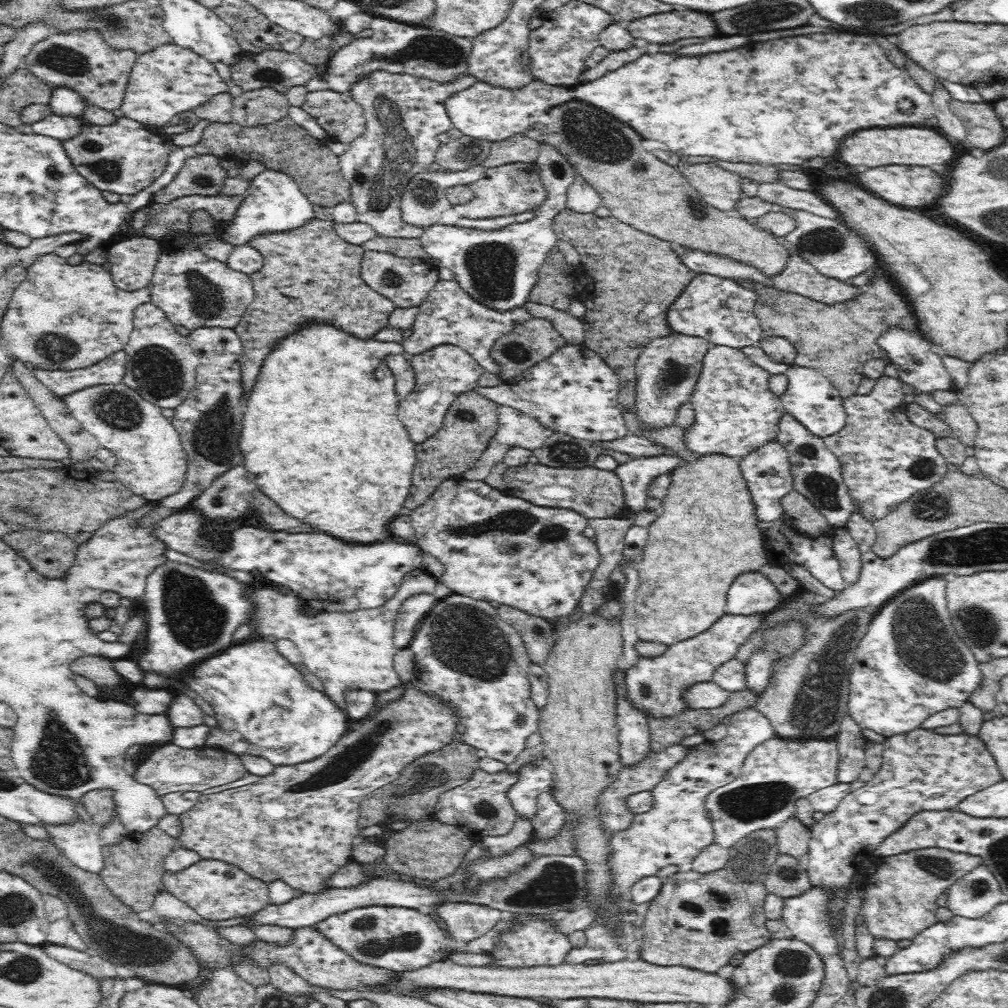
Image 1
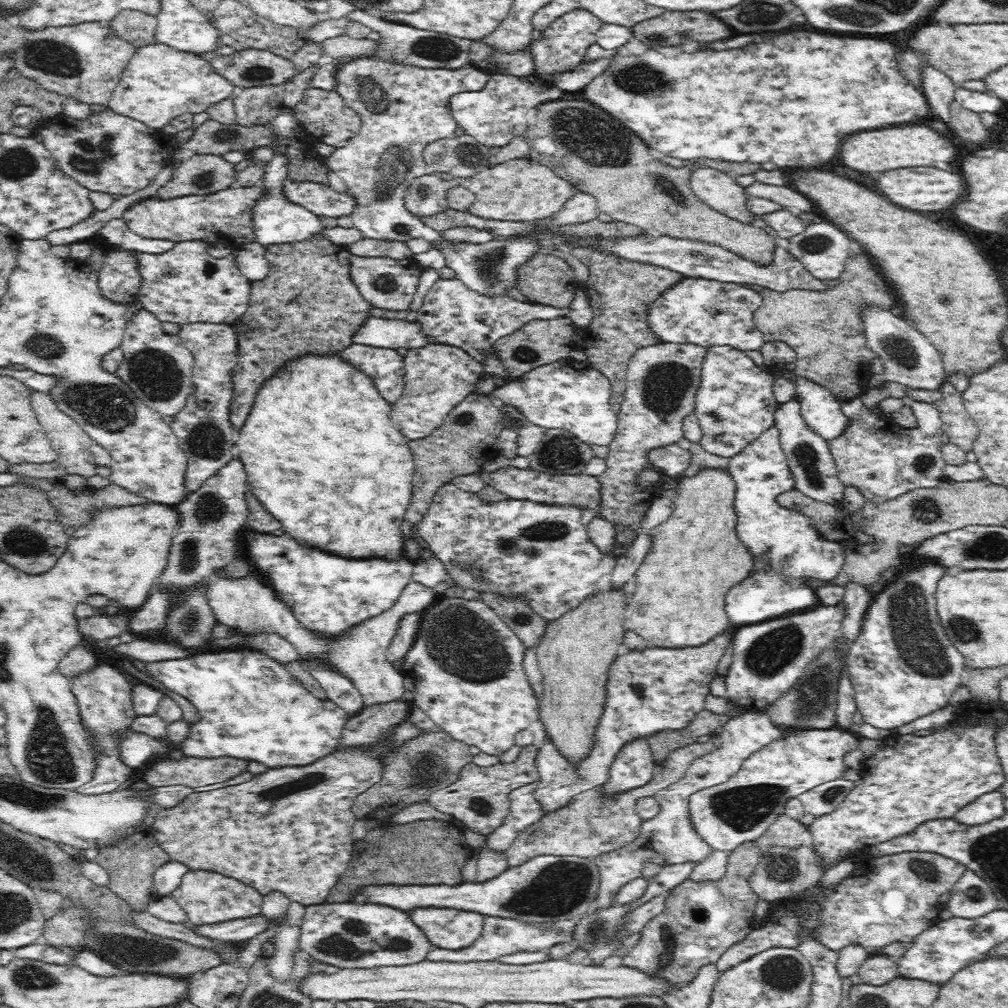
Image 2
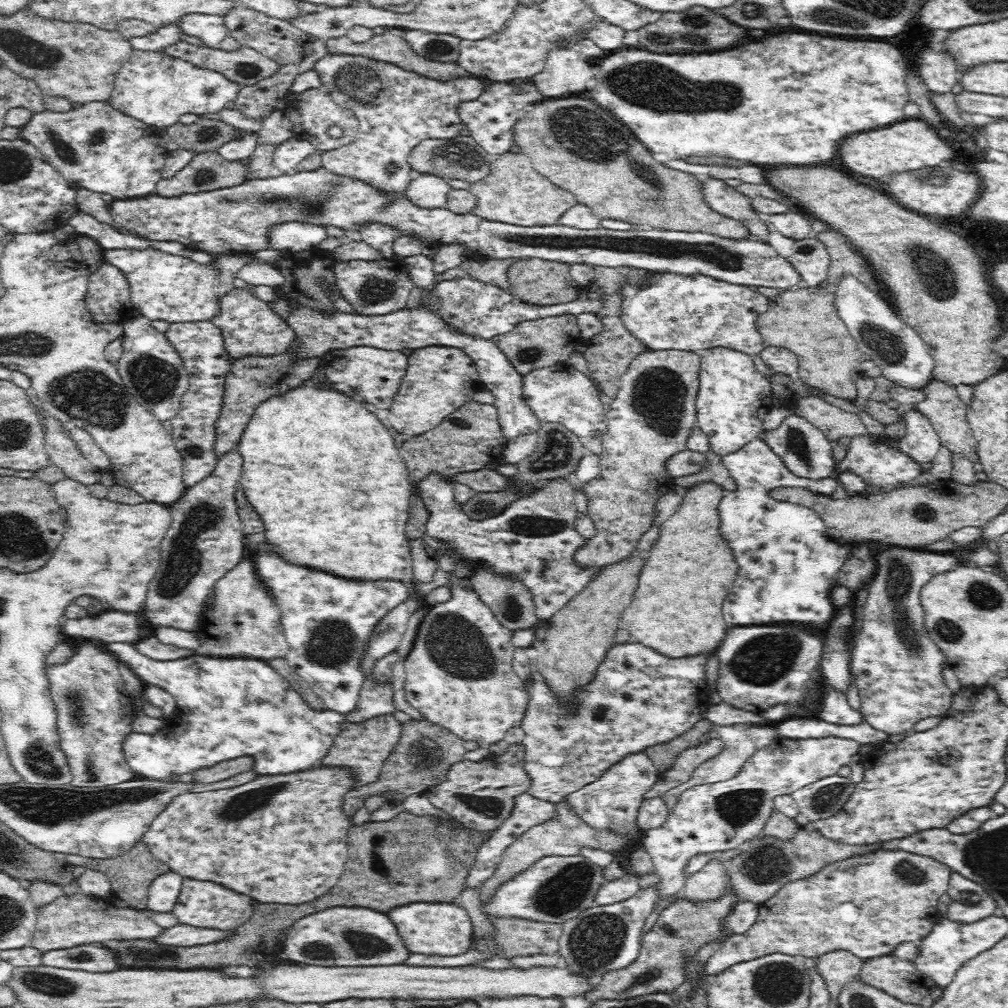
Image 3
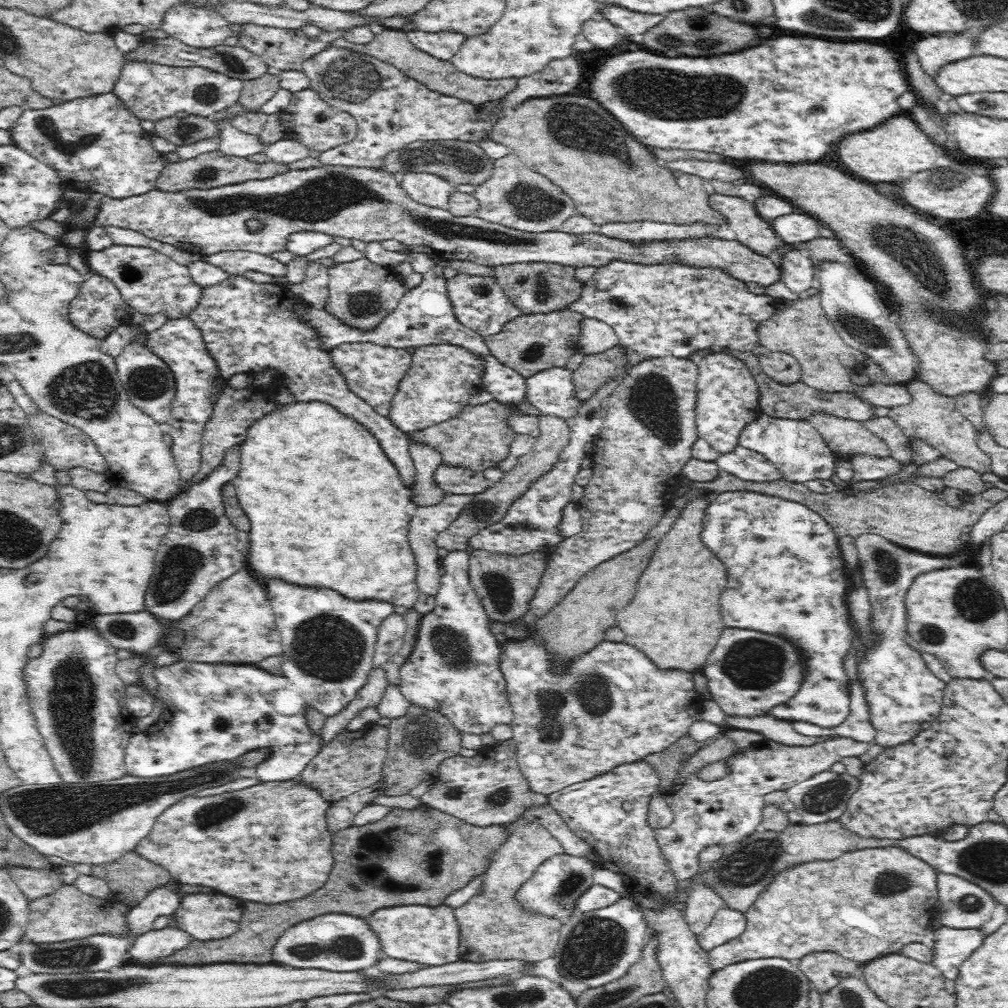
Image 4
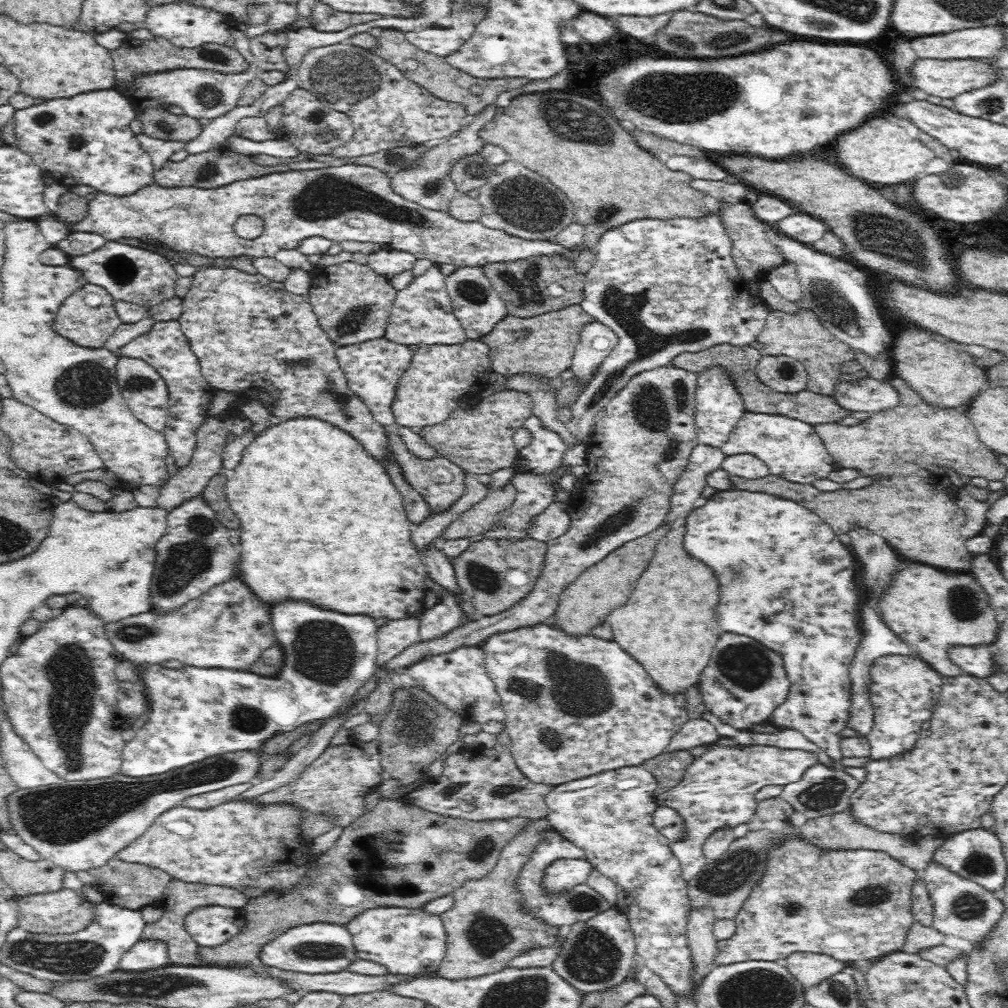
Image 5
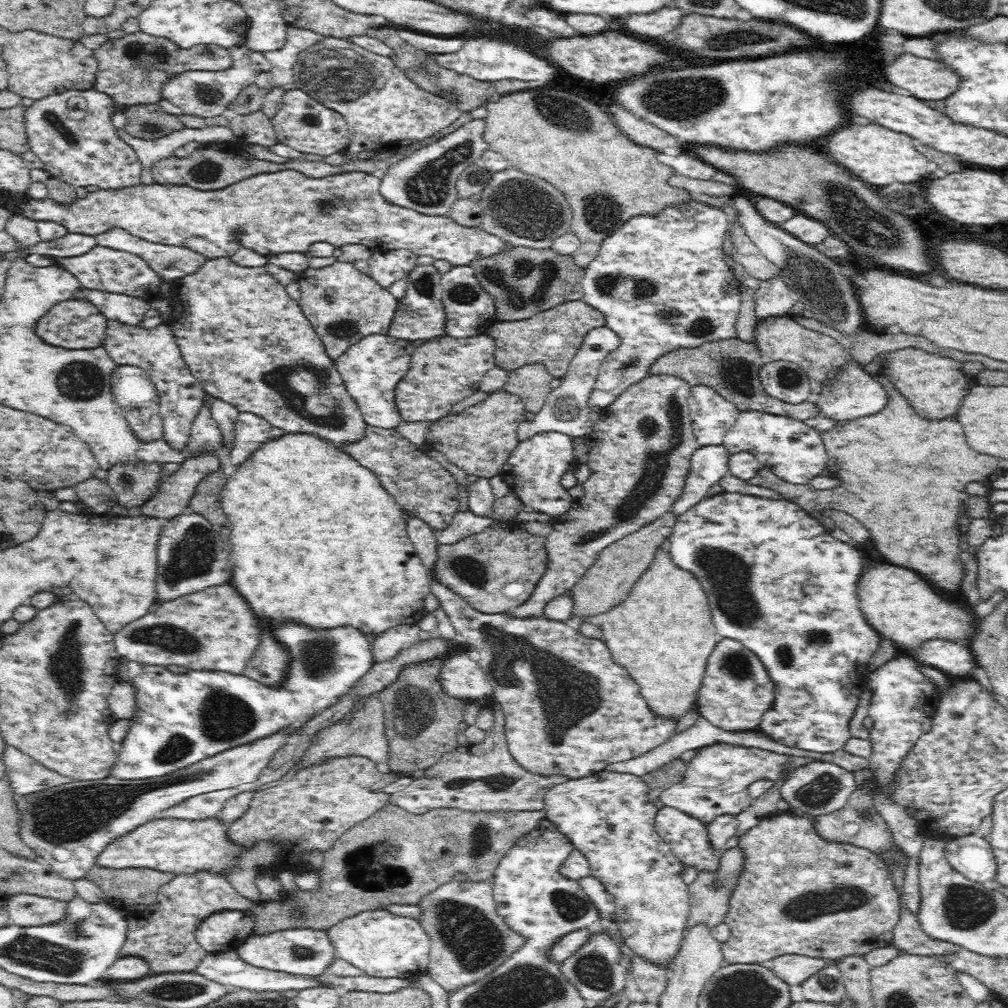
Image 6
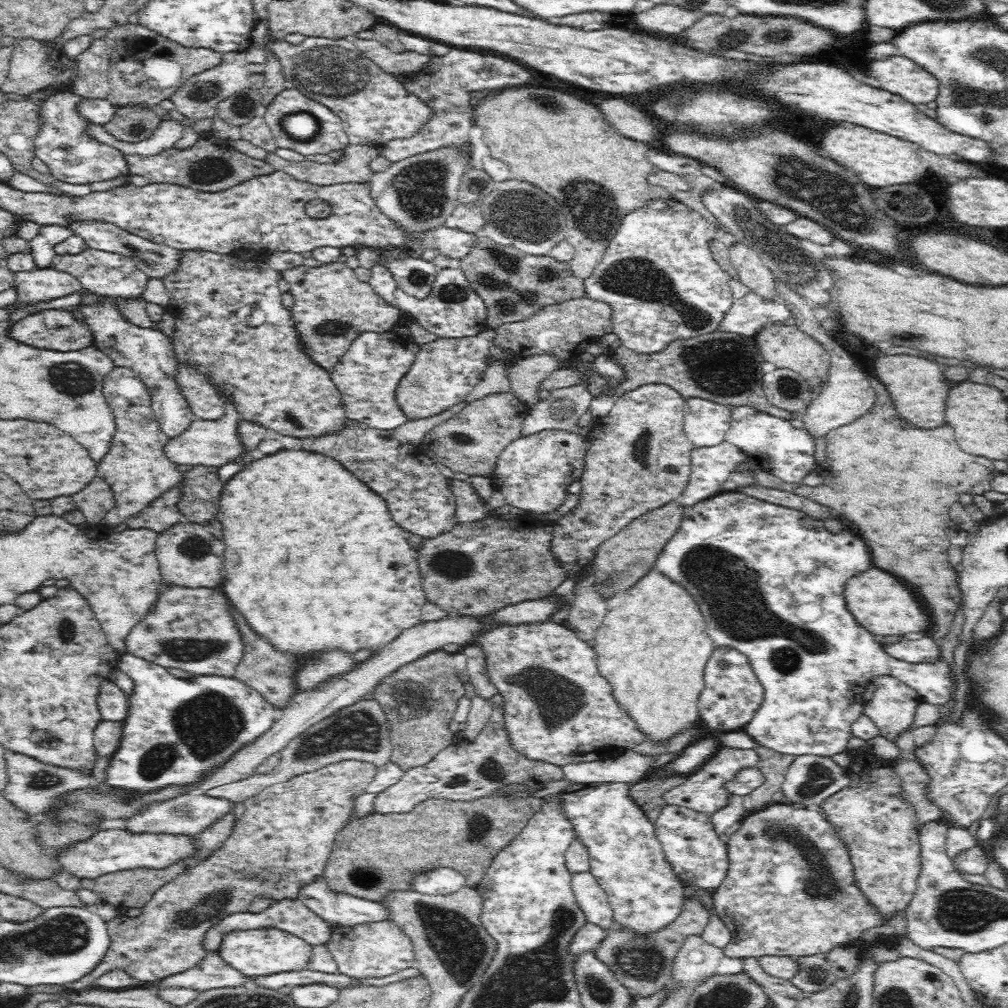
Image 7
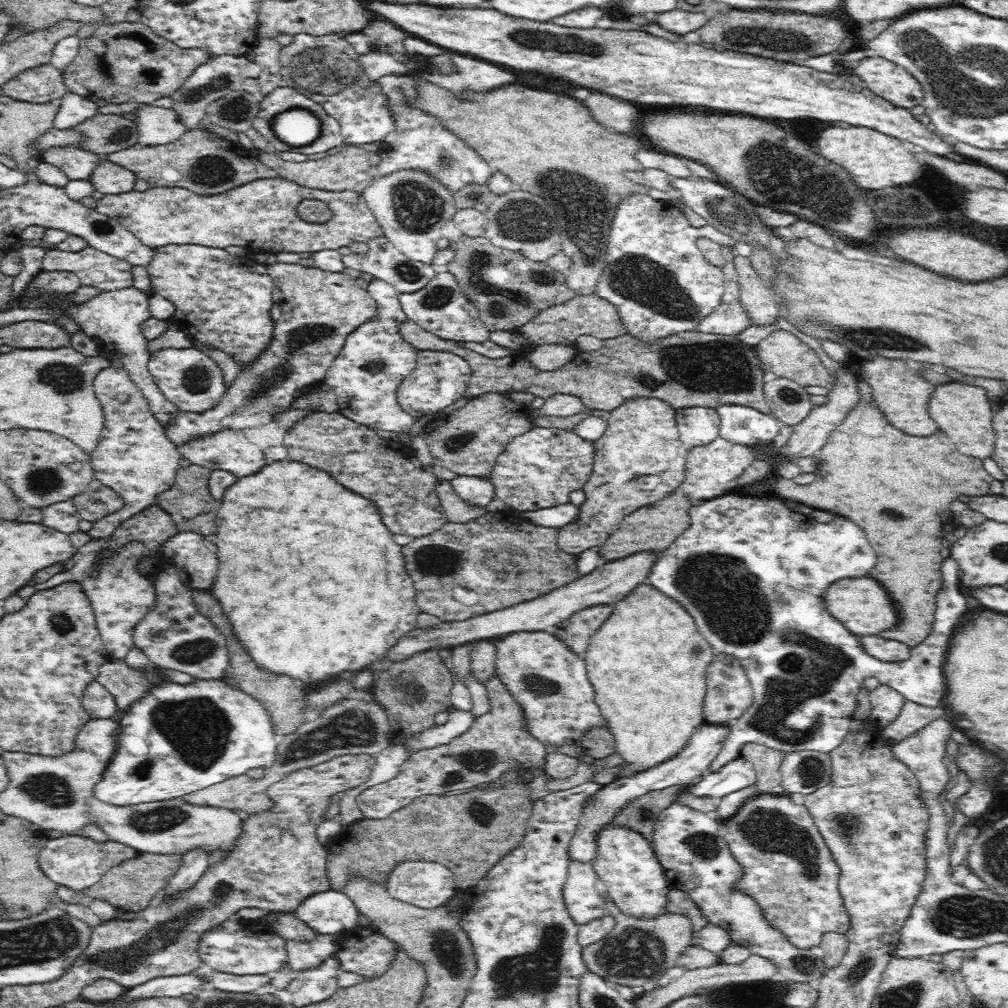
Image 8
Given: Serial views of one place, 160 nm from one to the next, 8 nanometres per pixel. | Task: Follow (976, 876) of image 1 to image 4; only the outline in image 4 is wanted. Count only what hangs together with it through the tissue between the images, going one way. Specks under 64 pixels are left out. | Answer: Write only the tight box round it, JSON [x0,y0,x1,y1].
[935,872,996,930]

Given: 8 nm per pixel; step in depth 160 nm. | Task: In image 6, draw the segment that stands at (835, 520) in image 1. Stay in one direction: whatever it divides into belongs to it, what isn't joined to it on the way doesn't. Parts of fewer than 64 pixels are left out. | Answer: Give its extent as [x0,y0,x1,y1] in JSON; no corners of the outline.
[723,410,829,485]

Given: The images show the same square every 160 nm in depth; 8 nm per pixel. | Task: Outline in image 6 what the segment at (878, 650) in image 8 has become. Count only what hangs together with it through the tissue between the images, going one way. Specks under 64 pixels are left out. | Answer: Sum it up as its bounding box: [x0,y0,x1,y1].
[902,639,976,676]

